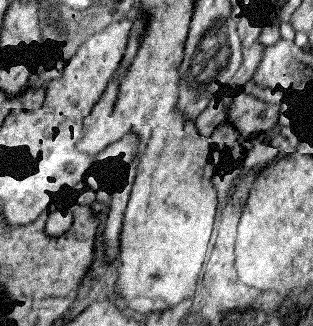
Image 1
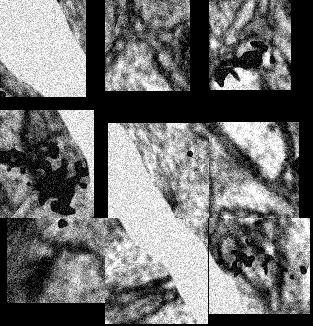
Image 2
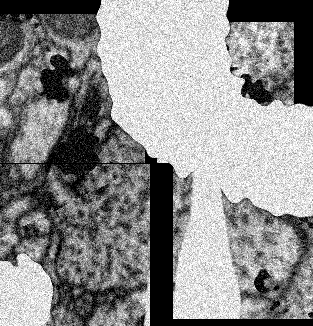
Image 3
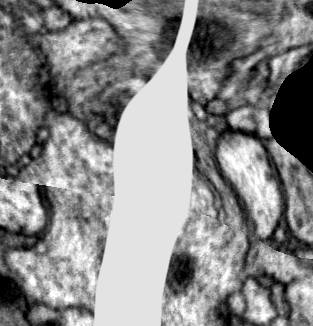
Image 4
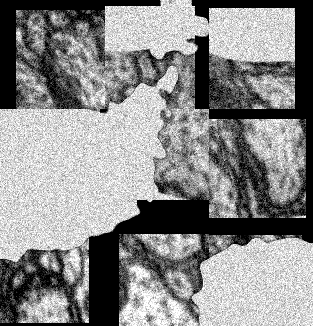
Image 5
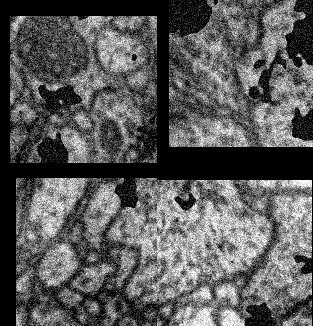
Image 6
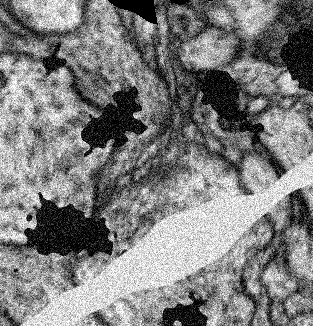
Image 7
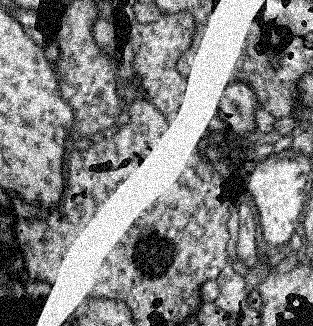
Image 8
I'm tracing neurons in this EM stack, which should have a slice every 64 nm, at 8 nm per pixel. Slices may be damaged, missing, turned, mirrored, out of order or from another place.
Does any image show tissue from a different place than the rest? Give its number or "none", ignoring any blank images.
1

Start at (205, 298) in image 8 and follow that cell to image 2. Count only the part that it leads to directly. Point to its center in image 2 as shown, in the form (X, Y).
(234, 187)

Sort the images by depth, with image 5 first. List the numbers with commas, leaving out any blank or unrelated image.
5, 8, 4, 2, 3, 6, 7

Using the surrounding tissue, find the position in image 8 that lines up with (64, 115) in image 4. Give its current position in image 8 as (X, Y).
(149, 106)

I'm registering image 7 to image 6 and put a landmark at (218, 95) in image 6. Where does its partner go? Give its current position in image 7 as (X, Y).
(130, 160)

